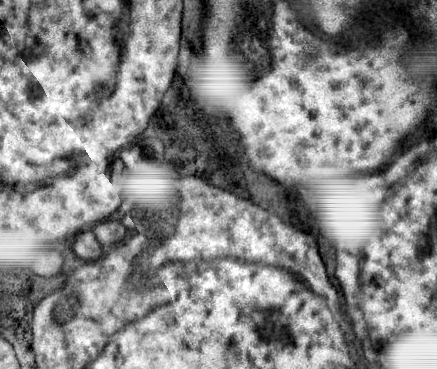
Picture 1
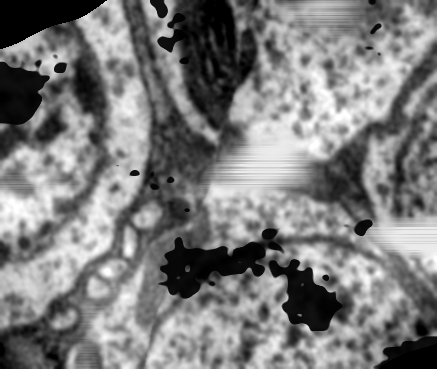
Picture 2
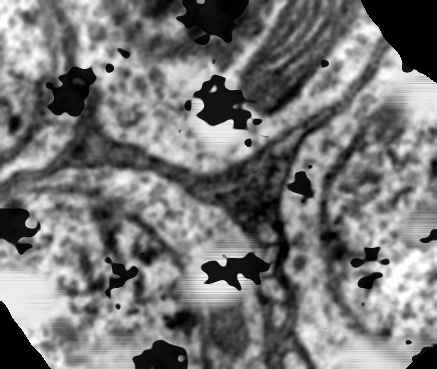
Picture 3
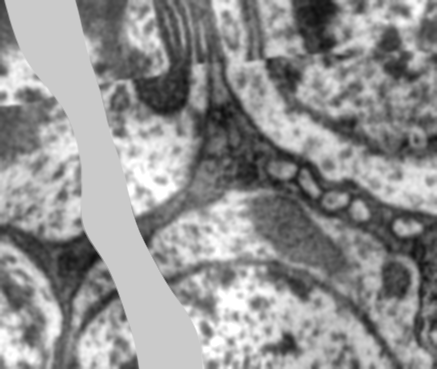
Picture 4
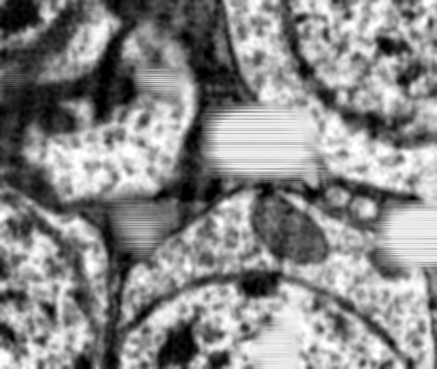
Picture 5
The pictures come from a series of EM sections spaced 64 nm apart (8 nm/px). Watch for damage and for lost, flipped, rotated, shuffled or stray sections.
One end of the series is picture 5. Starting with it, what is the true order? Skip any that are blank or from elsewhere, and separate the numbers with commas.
5, 1, 2, 4, 3

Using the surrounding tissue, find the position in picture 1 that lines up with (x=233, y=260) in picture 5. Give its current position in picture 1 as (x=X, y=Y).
(x=205, y=246)

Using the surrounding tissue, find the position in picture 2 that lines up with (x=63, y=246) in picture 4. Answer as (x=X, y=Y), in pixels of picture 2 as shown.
(x=335, y=172)

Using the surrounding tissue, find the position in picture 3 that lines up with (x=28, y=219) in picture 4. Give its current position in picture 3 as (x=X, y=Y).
(x=121, y=98)

